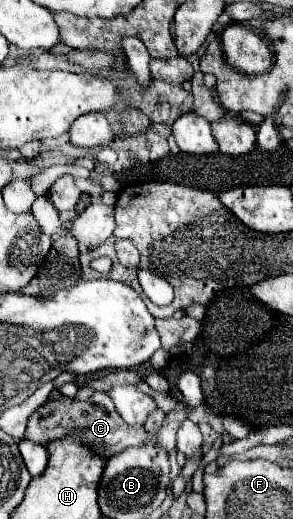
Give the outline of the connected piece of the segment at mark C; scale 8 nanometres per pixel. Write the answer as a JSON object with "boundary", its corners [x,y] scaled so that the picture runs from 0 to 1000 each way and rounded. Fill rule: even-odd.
{"boundary":[[[328,755],[300,771],[164,771],[143,778],[102,805],[96,825],[82,832],[82,848],[130,852],[137,859],[164,859],[184,848],[212,848],[232,836],[259,836],[287,859],[300,859],[321,875],[369,886],[389,875],[410,875],[430,863],[485,859],[505,852],[505,832],[491,821],[437,821],[416,813],[410,798],[389,790],[389,778],[362,755]]]}

